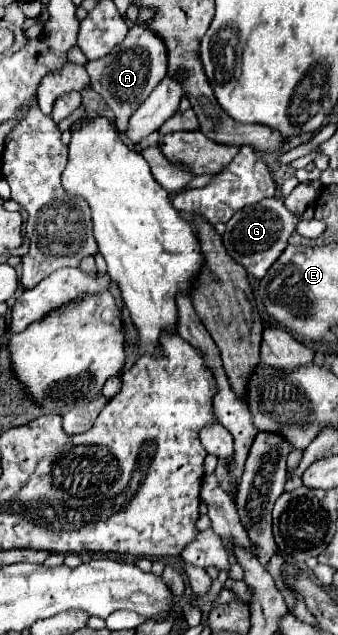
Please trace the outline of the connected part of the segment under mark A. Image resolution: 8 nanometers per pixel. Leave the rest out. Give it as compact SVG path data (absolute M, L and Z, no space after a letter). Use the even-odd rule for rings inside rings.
M132 26L128 36L122 44L118 44L110 54L106 54L100 60L86 62L86 70L90 76L92 88L106 100L106 104L116 114L116 126L120 132L120 138L128 142L126 126L134 110L148 98L148 90L154 90L154 86L166 76L168 72L168 50L156 32L152 32L146 26Z

